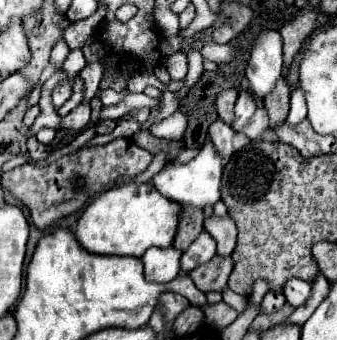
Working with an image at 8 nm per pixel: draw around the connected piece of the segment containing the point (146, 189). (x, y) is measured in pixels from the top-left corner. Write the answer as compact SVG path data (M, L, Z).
M127 182L105 190L85 208L83 216L77 222L75 236L79 244L93 254L117 254L139 258L151 246L167 248L173 244L181 210L183 208L177 206L177 202L161 196L161 192L157 192L151 182Z

